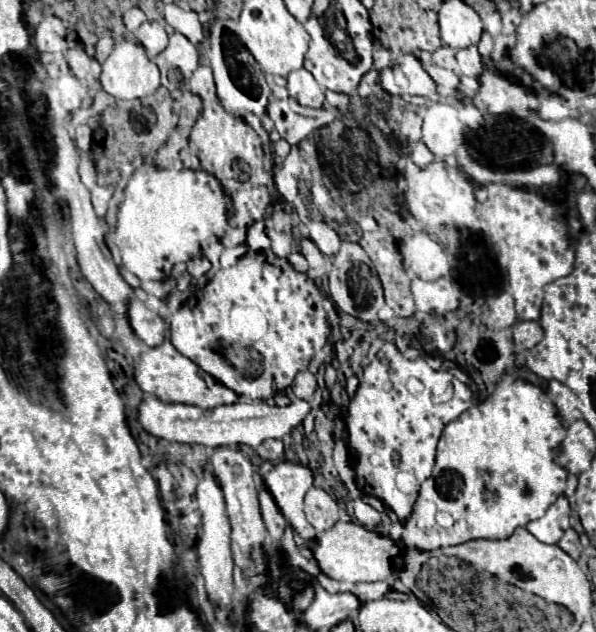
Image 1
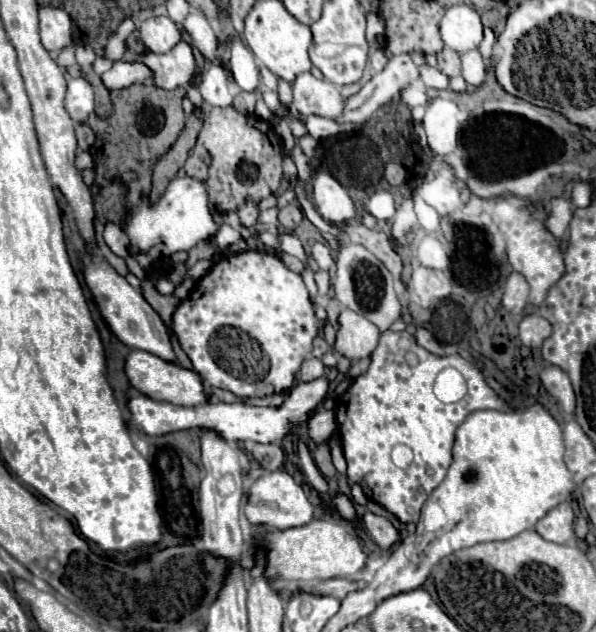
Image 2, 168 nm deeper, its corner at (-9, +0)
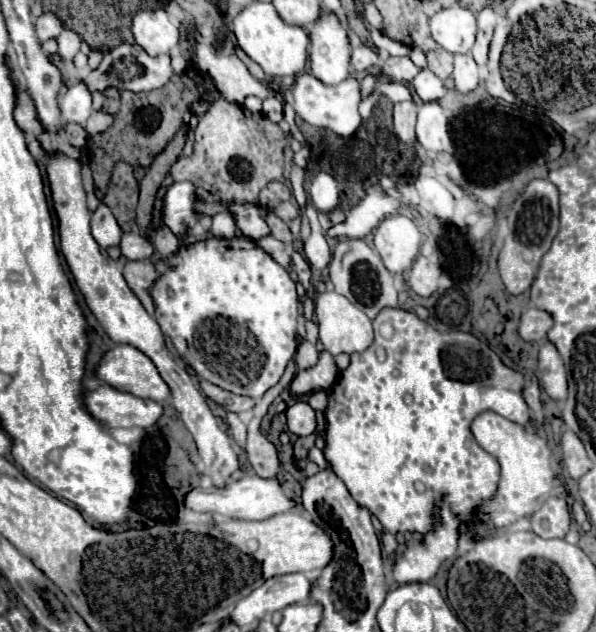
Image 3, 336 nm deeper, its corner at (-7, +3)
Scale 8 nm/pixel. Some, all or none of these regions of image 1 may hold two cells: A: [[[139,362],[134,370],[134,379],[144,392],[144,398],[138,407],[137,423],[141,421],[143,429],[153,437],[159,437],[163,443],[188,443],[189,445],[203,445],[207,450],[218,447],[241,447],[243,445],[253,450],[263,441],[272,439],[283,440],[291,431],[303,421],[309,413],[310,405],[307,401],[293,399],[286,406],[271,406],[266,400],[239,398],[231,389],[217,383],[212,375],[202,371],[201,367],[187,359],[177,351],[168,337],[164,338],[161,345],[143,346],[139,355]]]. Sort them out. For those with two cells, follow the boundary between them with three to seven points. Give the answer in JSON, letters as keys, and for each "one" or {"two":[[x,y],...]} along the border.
{"A":{"two":[[144,394],[154,394],[166,402],[194,404],[202,408],[224,405],[239,398]]}}

